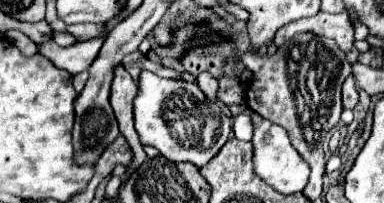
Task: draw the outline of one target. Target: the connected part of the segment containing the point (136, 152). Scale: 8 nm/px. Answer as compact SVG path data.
M124 66L116 68L116 76L112 82L112 92L110 92L110 104L114 108L118 126L120 126L120 134L124 134L124 138L128 140L128 146L132 148L132 162L128 164L128 172L126 176L130 176L144 160L146 160L146 152L144 146L138 138L138 132L134 128L134 98L136 98L138 90L136 84L132 80L132 76L124 70Z

